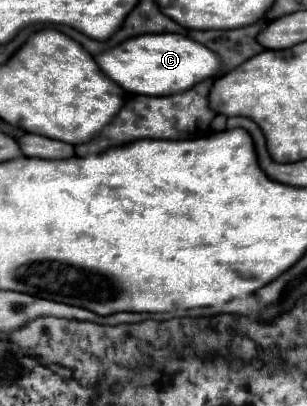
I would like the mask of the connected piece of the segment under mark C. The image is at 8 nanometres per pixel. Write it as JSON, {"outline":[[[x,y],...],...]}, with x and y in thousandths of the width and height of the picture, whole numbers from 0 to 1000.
{"outline":[[[459,84],[433,89],[329,133],[303,138],[329,177],[381,202],[407,227],[472,232],[472,236],[550,236],[603,227],[635,207],[707,187],[713,143],[700,128],[661,108],[596,89],[596,84]]]}

